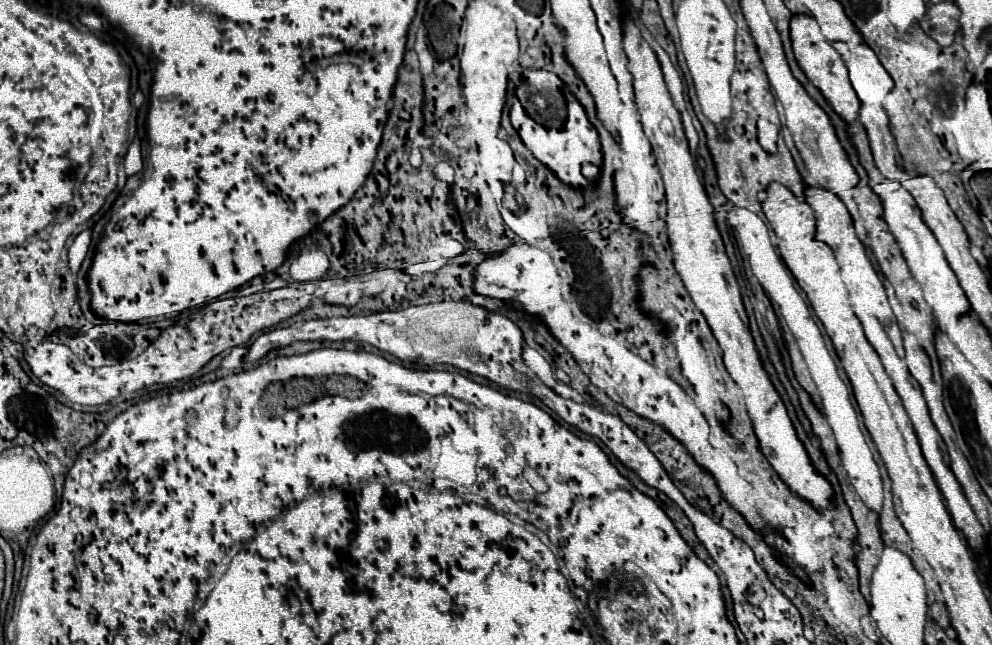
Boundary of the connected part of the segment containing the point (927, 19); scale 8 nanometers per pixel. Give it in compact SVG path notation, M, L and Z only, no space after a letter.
M939 2L929 4L925 16L917 20L919 28L939 46L951 46L955 40L955 34L959 32L959 14L955 2Z

